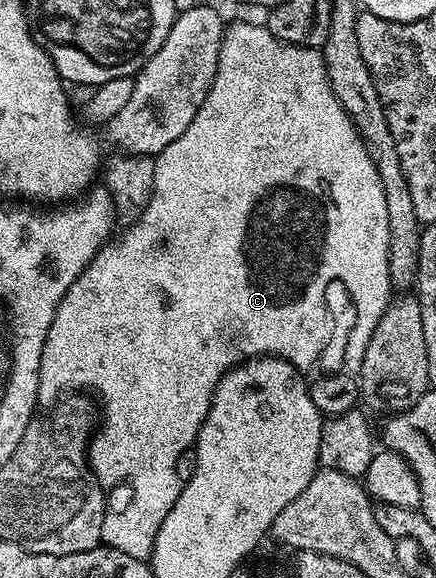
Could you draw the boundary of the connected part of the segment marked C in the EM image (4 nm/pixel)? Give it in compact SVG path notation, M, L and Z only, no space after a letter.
M236 21L232 25L231 22L224 31L214 83L198 115L194 115L190 127L186 127L186 131L182 131L182 135L178 135L170 147L155 154L154 160L154 191L140 220L129 228L131 230L117 245L108 243L96 252L70 291L66 291L62 303L58 303L58 311L50 323L50 329L46 331L46 341L42 347L36 396L37 402L47 407L55 406L62 395L73 391L87 391L98 398L102 420L88 446L88 464L92 466L92 474L104 489L104 522L100 540L139 561L151 558L152 538L158 535L162 521L178 499L182 488L175 471L178 457L195 446L198 431L210 411L212 393L222 375L226 375L236 365L261 355L285 357L297 369L308 371L323 355L332 332L339 327L343 317L352 321L351 368L359 371L366 355L366 345L370 343L370 335L374 335L374 327L378 327L378 319L382 319L394 293L388 262L386 191L382 191L382 179L362 143L360 133L330 87L321 50L280 41L270 35L263 24L251 25L248 21Z

